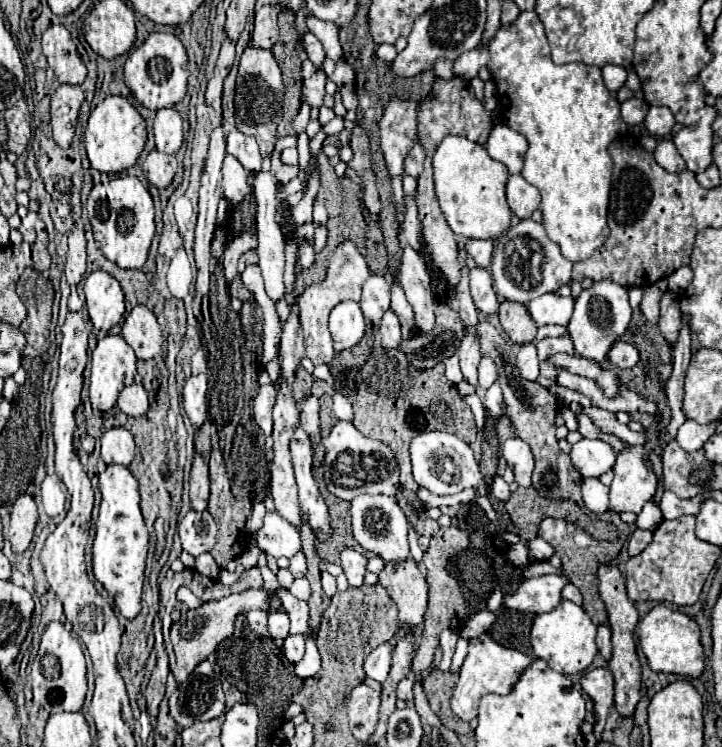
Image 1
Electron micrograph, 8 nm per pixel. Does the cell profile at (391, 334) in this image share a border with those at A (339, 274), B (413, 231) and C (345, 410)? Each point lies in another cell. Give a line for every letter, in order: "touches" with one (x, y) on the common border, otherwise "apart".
A: apart
B: apart
C: apart

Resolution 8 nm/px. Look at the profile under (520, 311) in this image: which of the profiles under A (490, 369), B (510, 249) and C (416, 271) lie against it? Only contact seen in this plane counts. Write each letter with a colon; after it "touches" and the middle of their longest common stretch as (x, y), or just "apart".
A: apart
B: touches (516, 301)
C: apart

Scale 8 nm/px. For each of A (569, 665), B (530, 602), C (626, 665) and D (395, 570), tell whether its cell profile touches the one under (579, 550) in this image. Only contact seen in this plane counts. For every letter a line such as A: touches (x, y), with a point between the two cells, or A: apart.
A: touches (589, 617)
B: touches (566, 576)
C: touches (598, 589)
D: apart

